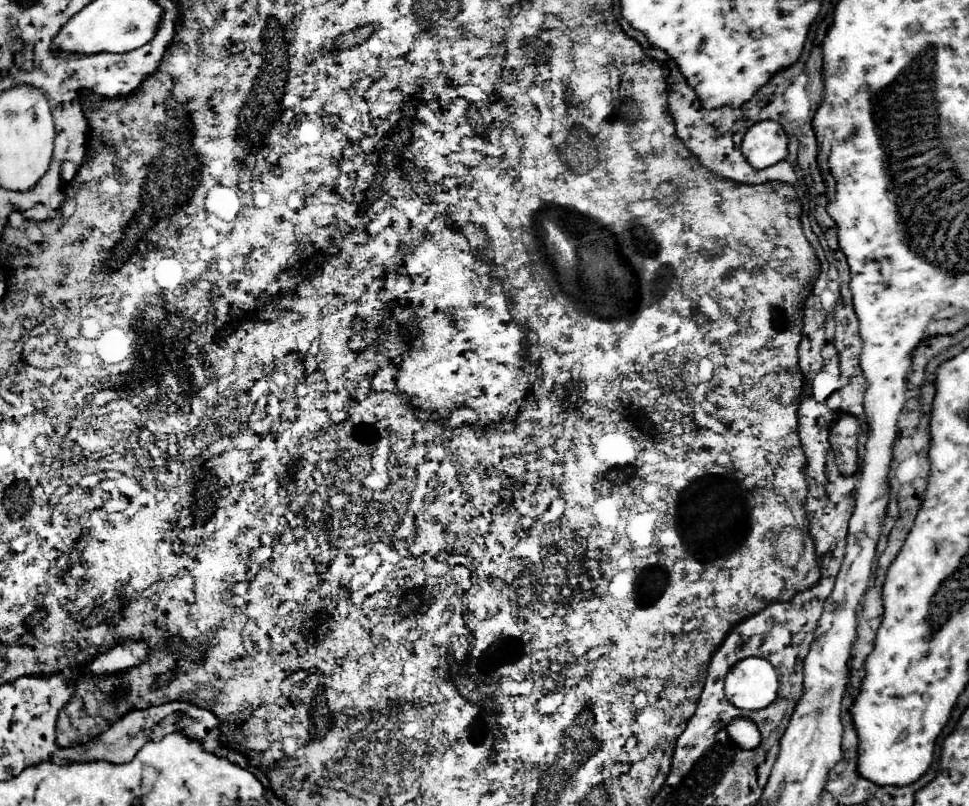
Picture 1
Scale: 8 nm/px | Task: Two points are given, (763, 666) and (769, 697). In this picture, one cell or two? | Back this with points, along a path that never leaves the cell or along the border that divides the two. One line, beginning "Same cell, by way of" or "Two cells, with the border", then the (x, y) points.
Same cell, by way of (761, 682)

